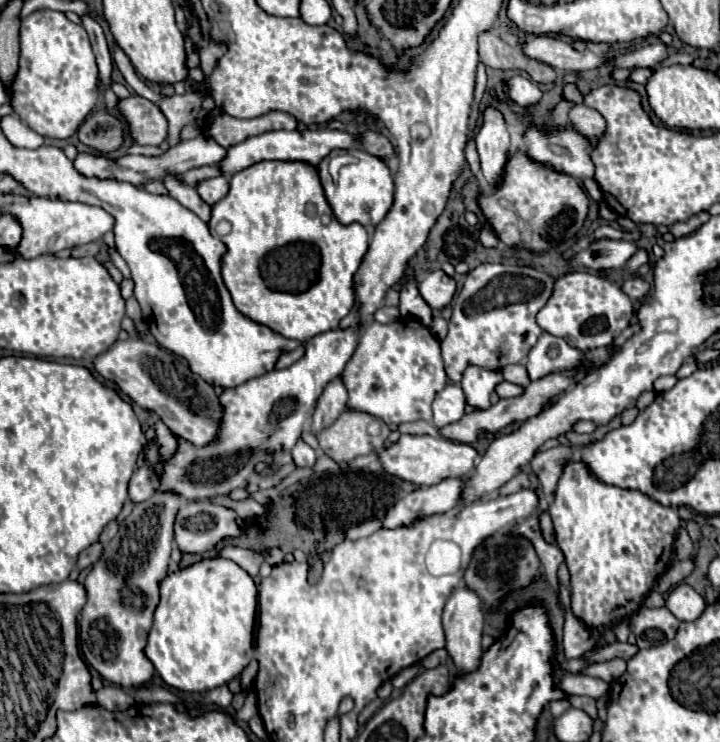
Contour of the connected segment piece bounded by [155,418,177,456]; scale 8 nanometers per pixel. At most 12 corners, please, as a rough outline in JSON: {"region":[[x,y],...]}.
{"region":[[159,418],[155,434],[159,436],[161,454],[171,456],[177,448],[171,430]]}

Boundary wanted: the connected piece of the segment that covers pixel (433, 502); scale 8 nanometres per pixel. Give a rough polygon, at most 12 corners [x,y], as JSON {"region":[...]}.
{"region":[[447,478],[401,498],[383,528],[411,526],[421,516],[459,504],[461,480]]}

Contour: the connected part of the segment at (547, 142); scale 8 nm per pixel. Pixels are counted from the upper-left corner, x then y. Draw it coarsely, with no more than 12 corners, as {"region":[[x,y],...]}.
{"region":[[575,130],[525,132],[529,158],[593,178],[589,142]]}

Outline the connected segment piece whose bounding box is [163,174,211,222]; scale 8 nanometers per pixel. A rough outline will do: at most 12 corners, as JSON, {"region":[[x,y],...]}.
{"region":[[175,174],[163,178],[165,188],[179,204],[203,222],[211,218],[211,206],[195,188],[181,184]]}

